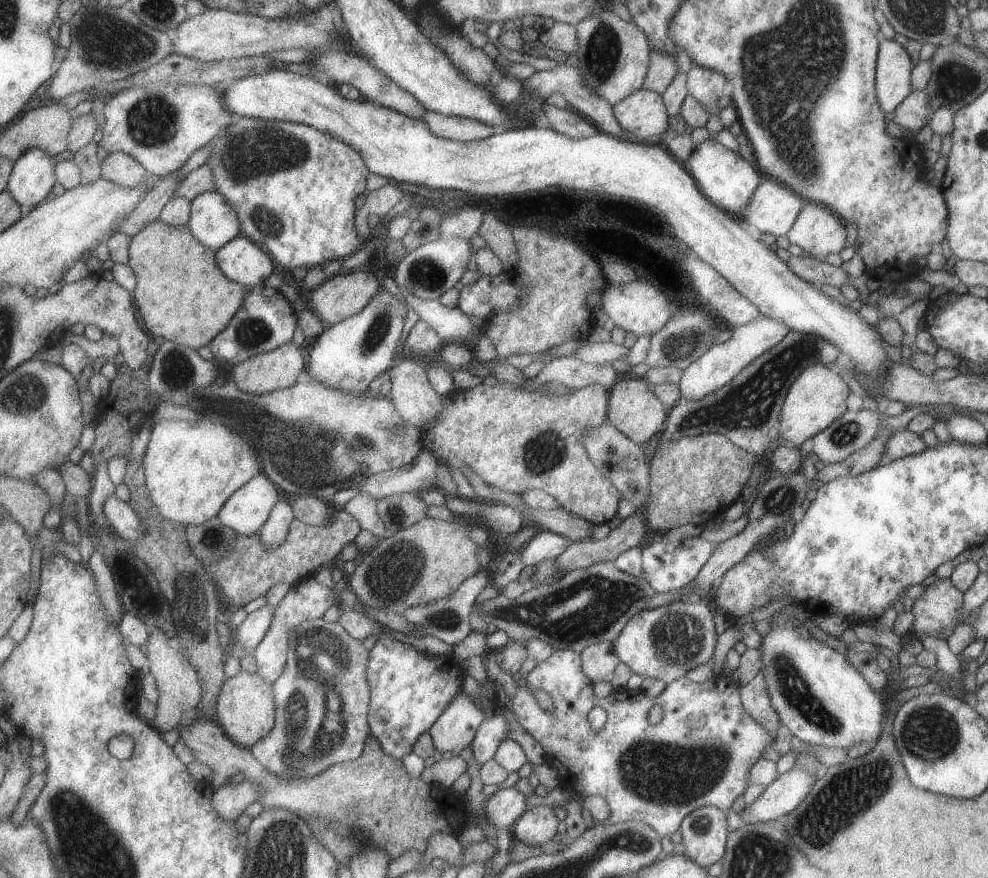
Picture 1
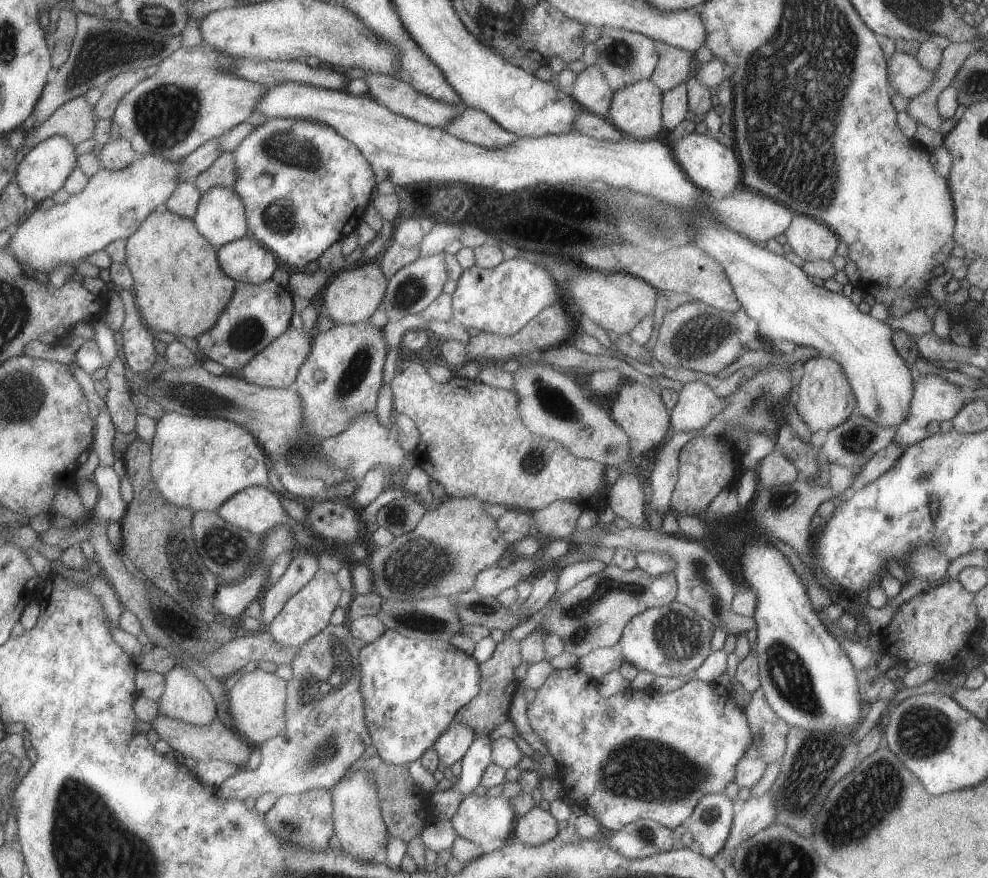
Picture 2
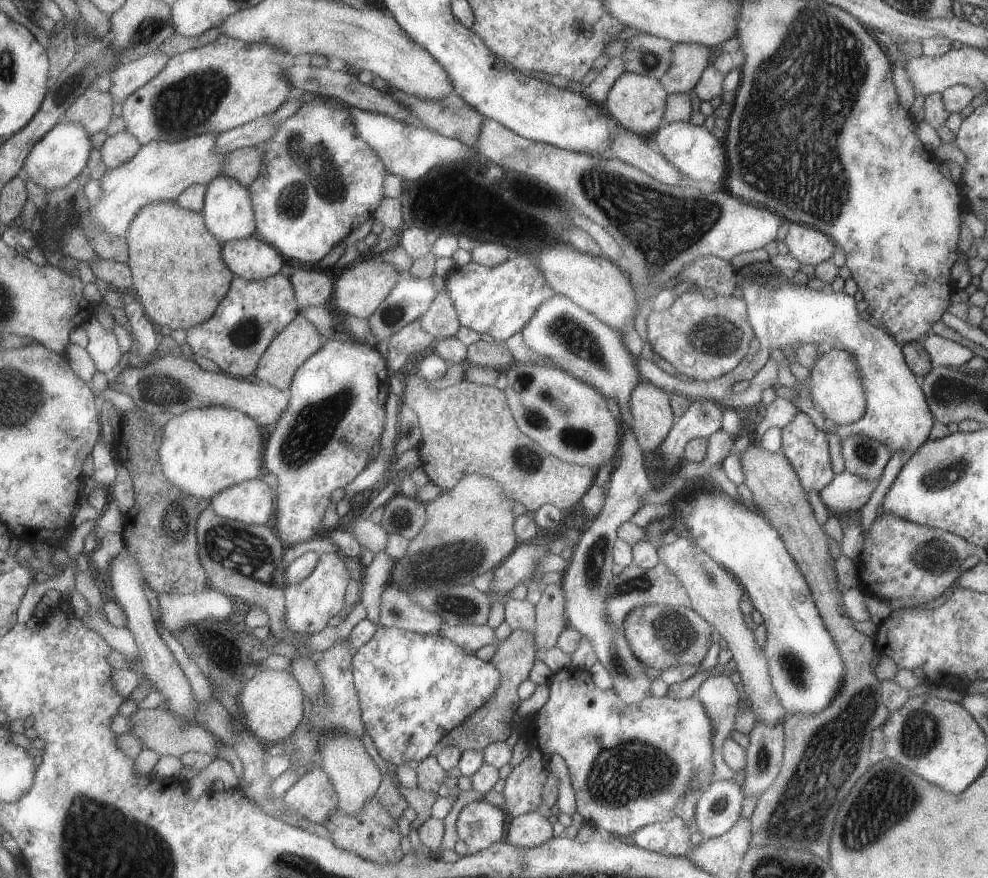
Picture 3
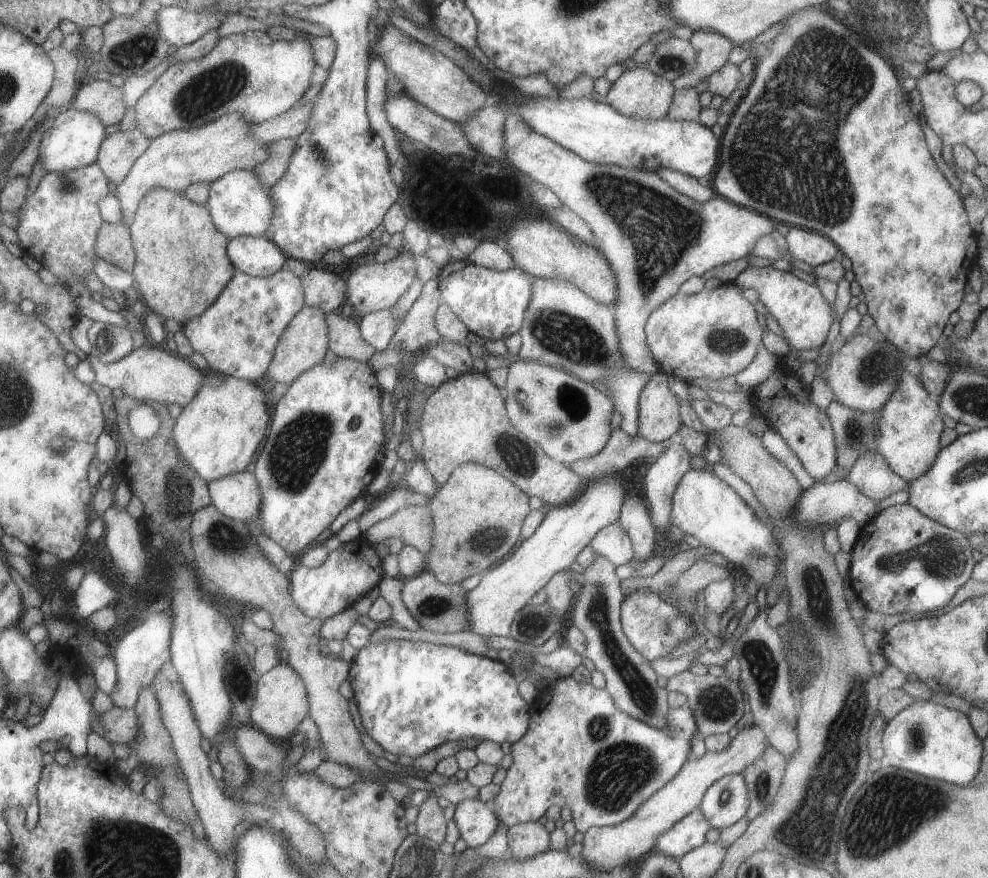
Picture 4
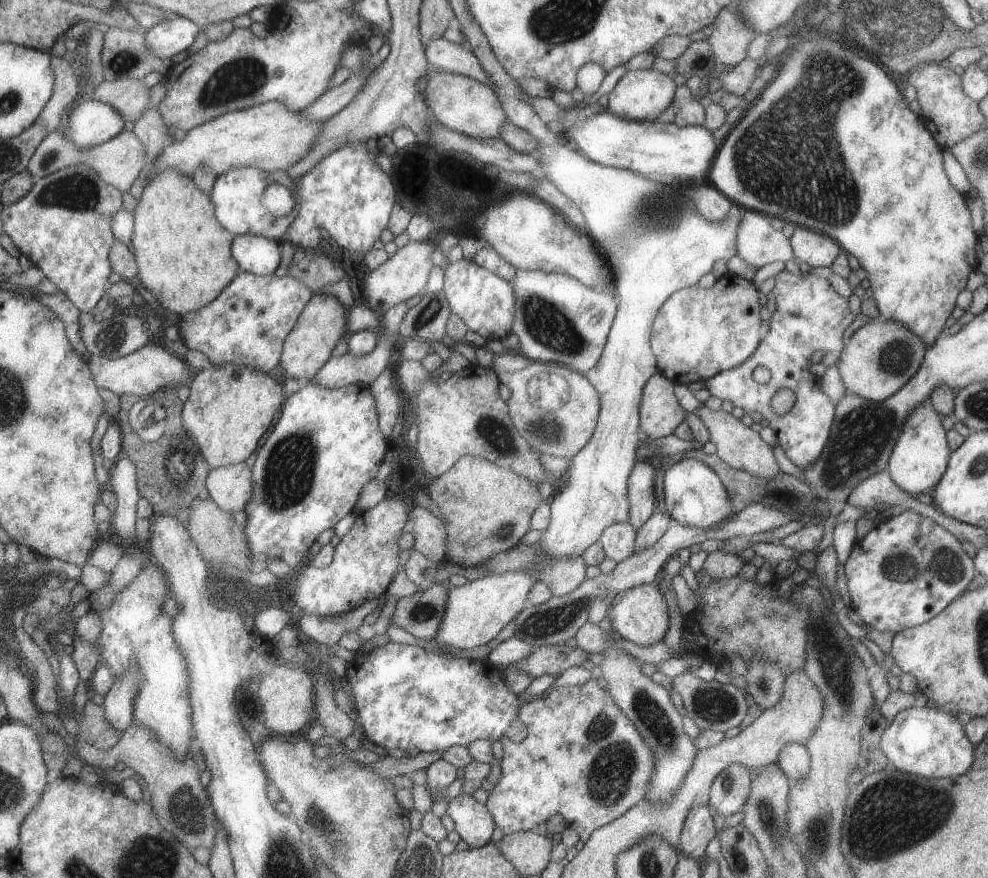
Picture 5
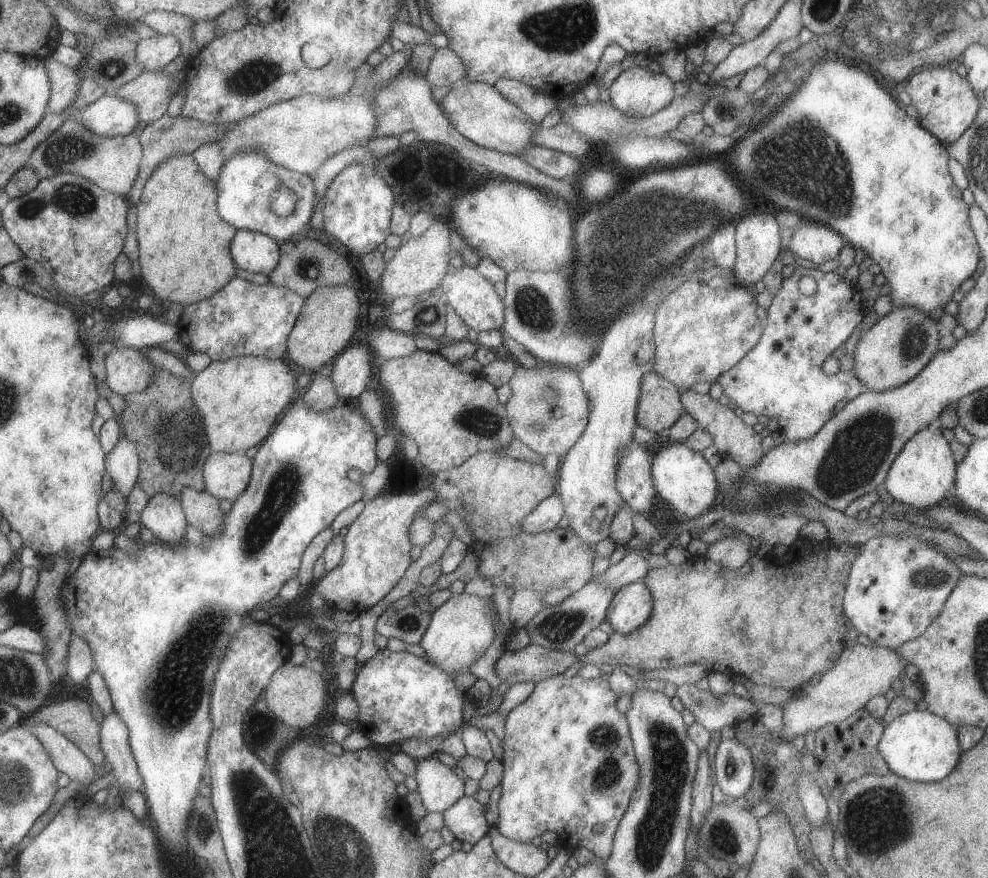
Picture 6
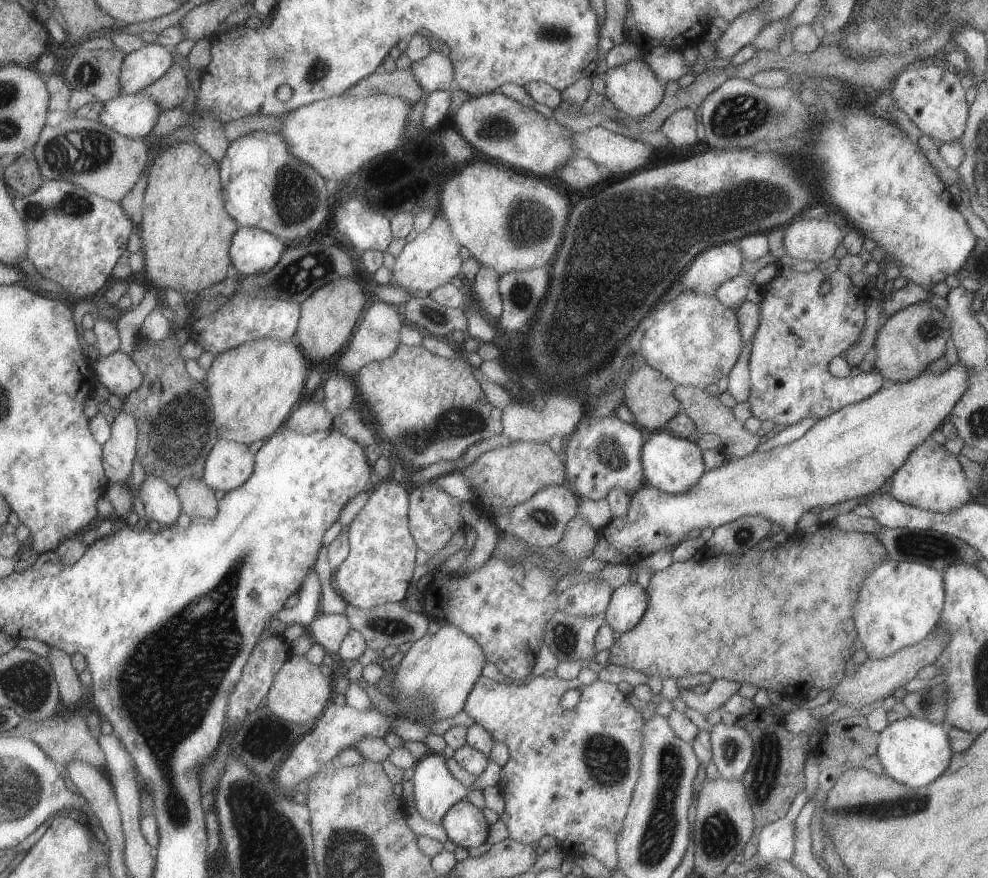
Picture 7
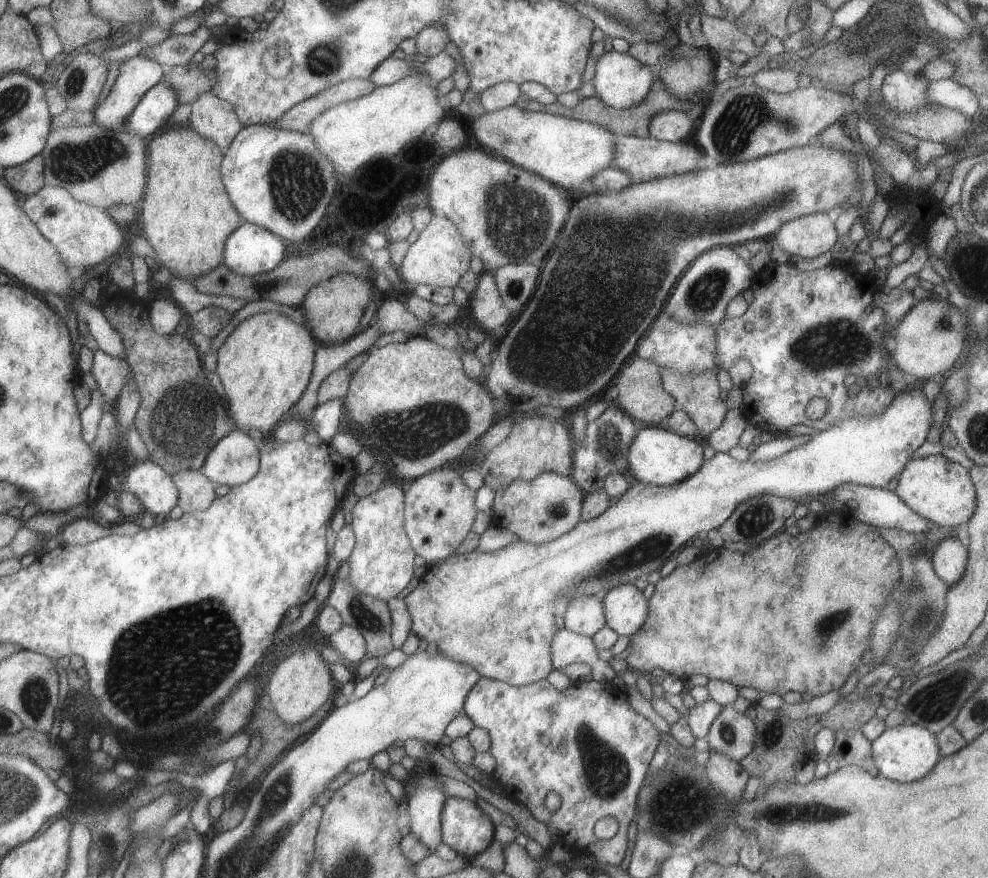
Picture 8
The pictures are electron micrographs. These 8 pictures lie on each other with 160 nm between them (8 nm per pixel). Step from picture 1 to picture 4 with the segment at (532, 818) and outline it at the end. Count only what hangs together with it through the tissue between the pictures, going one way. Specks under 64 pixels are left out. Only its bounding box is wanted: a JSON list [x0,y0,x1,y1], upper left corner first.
[506,822,550,861]

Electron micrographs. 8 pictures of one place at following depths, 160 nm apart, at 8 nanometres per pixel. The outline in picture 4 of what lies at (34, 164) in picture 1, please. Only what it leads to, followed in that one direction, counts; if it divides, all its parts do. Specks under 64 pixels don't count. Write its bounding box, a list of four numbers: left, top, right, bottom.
[38,106,105,173]

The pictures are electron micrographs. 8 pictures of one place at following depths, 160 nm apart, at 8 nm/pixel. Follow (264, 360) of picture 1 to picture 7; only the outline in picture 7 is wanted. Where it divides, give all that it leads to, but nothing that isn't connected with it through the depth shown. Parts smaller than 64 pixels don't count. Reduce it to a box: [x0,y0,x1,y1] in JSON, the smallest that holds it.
[293,279,366,364]

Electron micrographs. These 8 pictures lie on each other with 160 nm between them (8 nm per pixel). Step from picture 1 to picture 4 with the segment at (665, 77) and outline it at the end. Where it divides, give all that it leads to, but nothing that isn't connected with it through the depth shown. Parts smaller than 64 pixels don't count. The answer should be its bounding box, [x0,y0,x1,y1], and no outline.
[670,29,737,90]

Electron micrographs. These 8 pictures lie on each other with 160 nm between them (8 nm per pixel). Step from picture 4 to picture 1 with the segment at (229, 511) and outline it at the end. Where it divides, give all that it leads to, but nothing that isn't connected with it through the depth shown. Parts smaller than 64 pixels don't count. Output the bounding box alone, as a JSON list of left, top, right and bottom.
[217,472,278,535]

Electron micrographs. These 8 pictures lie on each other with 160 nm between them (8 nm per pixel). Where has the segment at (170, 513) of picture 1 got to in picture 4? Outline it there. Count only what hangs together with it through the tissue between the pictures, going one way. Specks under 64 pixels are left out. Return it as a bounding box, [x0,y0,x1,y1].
[171,370,269,484]

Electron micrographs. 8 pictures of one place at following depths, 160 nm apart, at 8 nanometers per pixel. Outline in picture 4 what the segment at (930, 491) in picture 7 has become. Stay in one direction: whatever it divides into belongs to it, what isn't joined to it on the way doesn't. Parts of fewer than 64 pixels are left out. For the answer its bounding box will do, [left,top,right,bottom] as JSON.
[876,368,944,484]

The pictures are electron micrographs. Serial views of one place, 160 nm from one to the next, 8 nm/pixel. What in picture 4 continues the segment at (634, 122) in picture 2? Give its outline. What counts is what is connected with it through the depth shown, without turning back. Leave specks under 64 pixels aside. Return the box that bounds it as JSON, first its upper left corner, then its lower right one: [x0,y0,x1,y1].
[601,66,673,121]

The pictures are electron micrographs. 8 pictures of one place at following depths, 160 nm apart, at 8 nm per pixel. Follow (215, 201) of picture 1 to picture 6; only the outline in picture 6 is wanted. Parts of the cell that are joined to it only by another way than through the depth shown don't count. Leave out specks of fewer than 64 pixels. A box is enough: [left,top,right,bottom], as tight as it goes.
[215,150,315,244]

